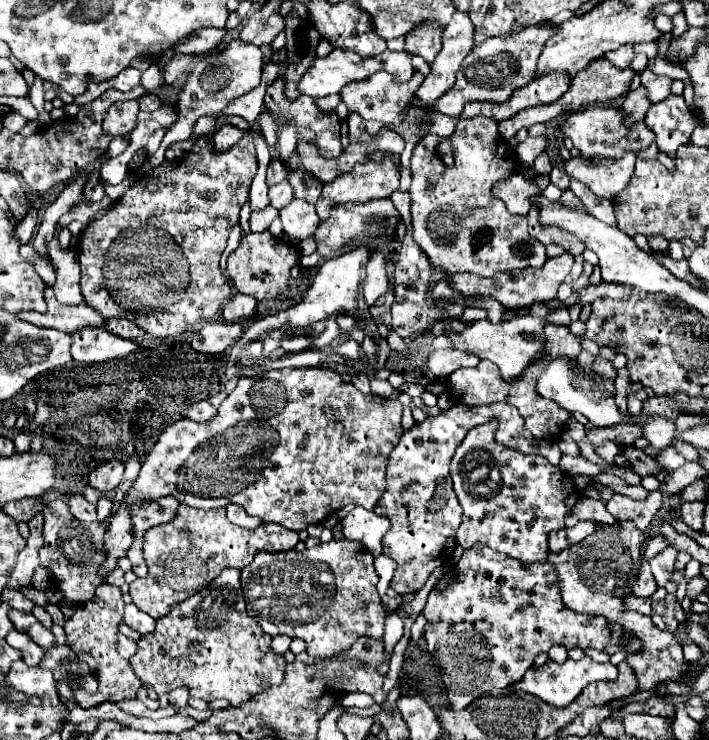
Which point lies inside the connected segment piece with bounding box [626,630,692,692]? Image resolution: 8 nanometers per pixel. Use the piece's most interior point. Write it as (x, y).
(661, 660)

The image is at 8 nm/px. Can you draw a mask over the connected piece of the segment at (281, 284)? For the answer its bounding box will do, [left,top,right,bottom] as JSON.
[226,230,298,300]

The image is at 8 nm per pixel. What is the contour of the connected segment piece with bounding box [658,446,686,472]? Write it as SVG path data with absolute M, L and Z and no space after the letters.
M672 446L672 448L666 448L664 452L660 452L658 454L658 460L660 460L660 464L664 464L664 468L668 468L670 472L672 470L676 470L676 468L680 468L684 462L686 462L686 458Z

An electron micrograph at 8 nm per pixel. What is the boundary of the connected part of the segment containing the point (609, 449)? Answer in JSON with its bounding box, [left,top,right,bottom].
[596,442,624,462]

